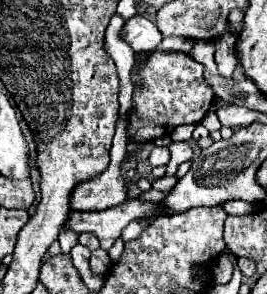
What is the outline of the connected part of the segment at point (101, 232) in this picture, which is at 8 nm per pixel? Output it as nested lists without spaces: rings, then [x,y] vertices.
[[[131,199],[131,203],[123,203],[107,211],[97,211],[97,213],[73,211],[69,213],[65,227],[75,229],[77,233],[91,231],[101,241],[101,249],[109,249],[121,237],[121,231],[131,221],[153,223],[157,217],[165,217],[165,215],[167,209],[161,203],[149,203],[149,201],[141,203],[139,199]]]

